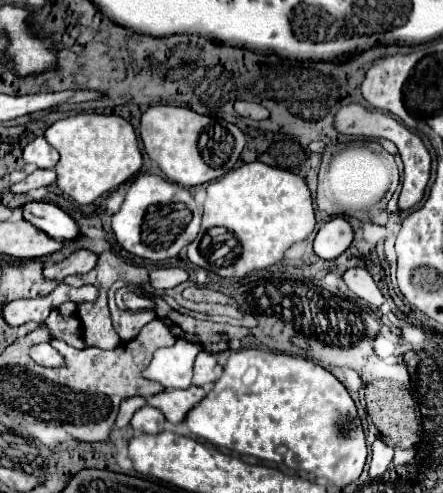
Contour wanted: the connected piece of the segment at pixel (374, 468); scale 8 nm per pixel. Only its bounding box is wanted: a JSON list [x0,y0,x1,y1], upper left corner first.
[370,438,392,476]

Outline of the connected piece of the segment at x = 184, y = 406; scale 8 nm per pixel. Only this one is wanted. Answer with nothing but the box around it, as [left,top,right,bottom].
[146,386,206,424]

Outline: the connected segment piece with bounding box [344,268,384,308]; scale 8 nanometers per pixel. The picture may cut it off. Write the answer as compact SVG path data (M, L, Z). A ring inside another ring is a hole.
M350 268L350 270L346 270L346 274L344 274L344 282L346 282L346 286L348 286L358 298L366 300L370 306L376 306L376 308L382 306L384 296L382 296L380 288L376 286L376 282L374 282L374 278L370 276L368 270L364 270L364 268Z

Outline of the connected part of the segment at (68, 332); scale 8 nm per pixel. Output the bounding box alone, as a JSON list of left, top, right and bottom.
[46,308,88,350]

